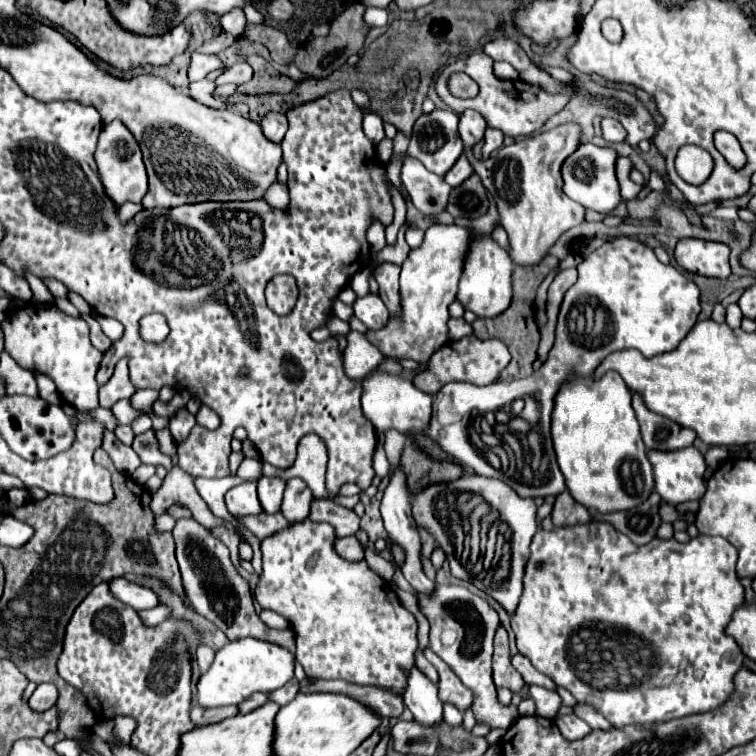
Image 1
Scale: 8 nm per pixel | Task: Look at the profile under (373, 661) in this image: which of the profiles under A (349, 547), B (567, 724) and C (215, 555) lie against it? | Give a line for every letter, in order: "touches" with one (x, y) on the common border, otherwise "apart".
A: touches (344, 557)
B: apart
C: touches (295, 638)

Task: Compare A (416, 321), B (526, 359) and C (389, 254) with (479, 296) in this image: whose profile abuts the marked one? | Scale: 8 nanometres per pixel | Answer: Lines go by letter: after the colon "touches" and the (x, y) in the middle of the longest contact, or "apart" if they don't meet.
A: touches (463, 266)
B: touches (510, 301)
C: apart

